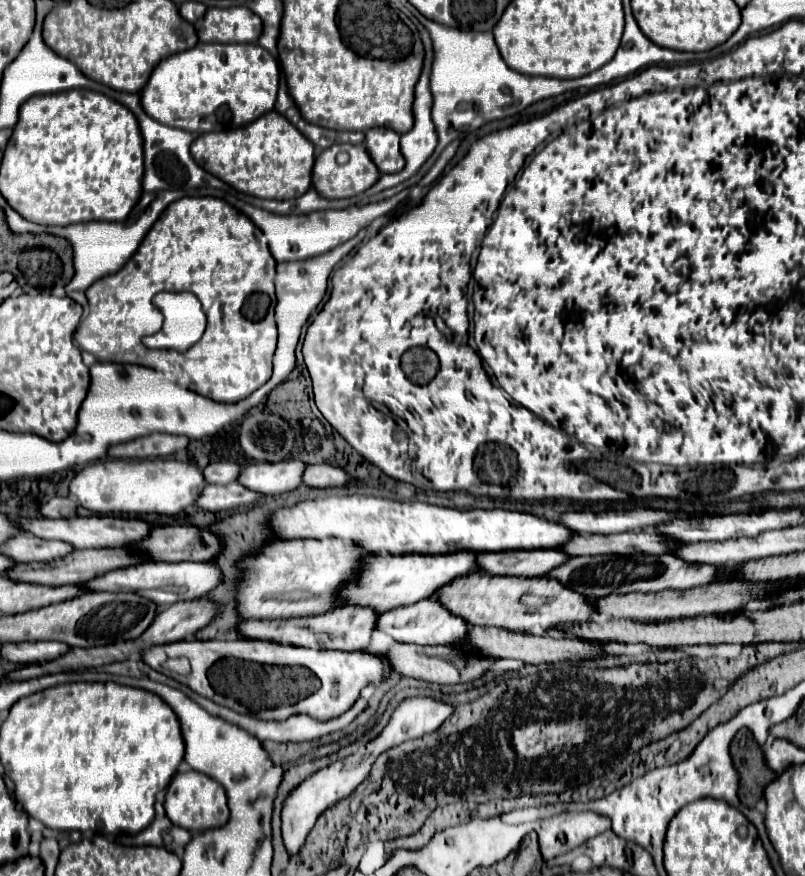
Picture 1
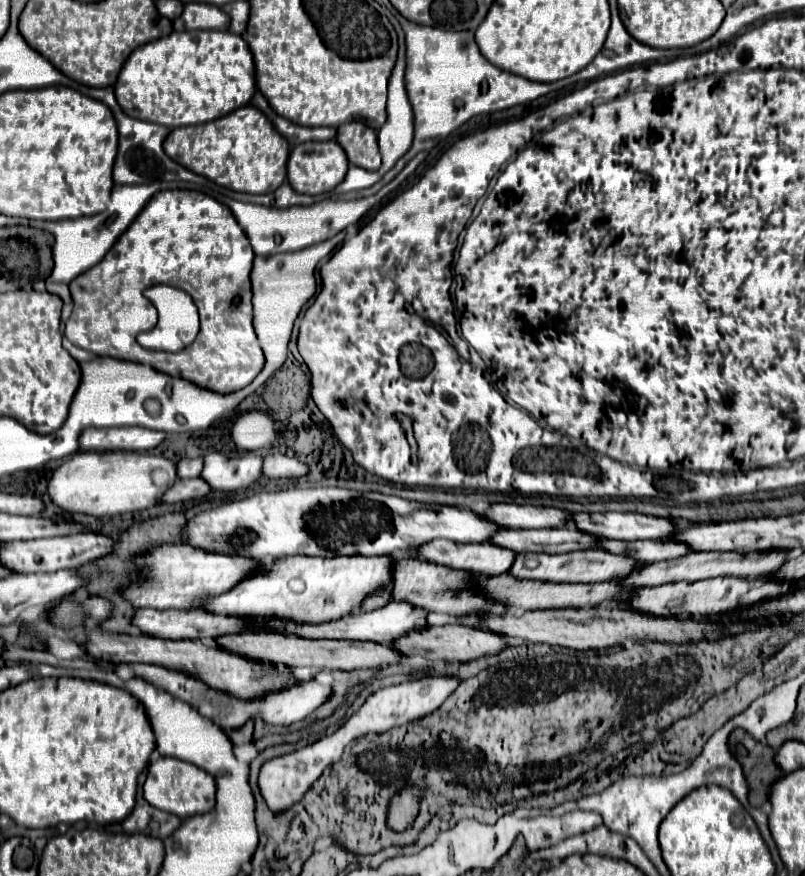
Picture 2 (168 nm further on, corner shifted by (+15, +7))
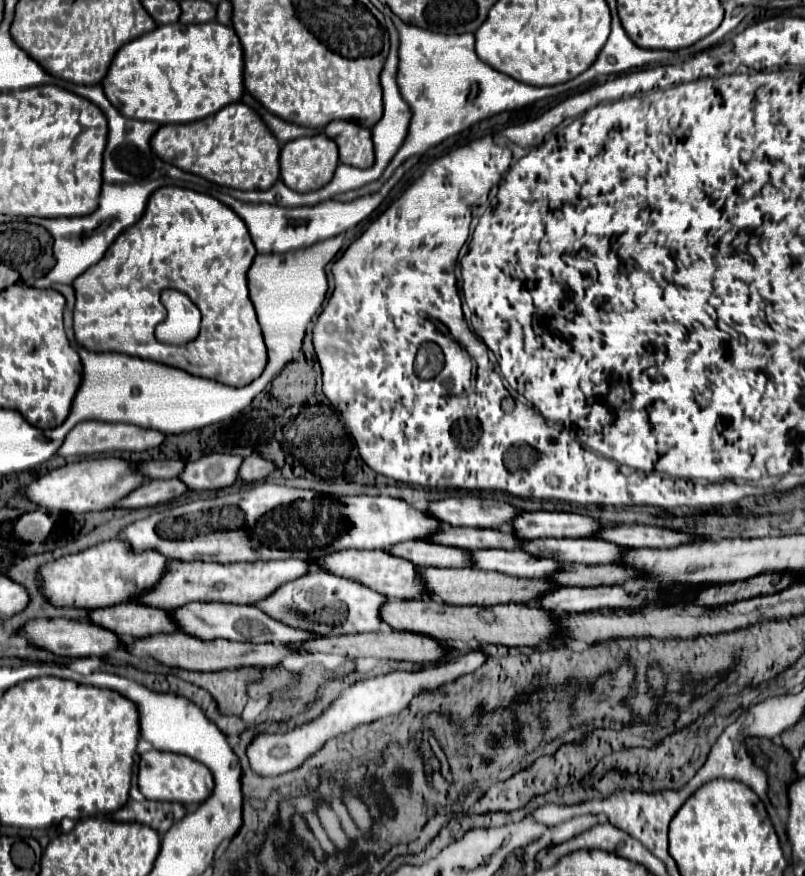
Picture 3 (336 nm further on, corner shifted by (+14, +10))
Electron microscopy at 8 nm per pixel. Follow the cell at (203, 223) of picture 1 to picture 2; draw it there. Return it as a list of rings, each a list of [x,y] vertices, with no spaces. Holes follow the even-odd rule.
[[[181,189],[161,191],[145,205],[145,209],[133,221],[133,225],[117,239],[117,243],[109,249],[109,253],[101,259],[101,263],[97,263],[95,267],[81,273],[77,279],[69,283],[75,307],[67,321],[65,335],[73,345],[87,349],[95,355],[137,361],[153,369],[161,369],[163,373],[169,373],[173,377],[183,377],[187,381],[193,381],[195,385],[201,385],[217,393],[243,389],[259,375],[265,363],[263,351],[259,347],[251,323],[253,317],[251,317],[249,273],[253,257],[255,255],[249,245],[249,239],[245,237],[245,233],[241,233],[241,227],[237,225],[233,213],[229,213],[229,207],[197,191]],[[157,283],[169,283],[187,291],[199,309],[201,333],[197,335],[195,343],[183,351],[161,353],[145,349],[137,343],[137,335],[152,329],[158,321],[156,308],[143,295],[147,287]]]

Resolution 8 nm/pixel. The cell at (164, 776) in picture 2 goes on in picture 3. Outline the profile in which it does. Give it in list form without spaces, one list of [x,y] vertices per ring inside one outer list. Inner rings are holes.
[[[150,750],[148,754],[142,754],[142,758],[140,758],[138,786],[140,786],[140,792],[150,800],[202,804],[204,800],[208,800],[208,796],[214,790],[214,778],[212,778],[212,772],[204,764],[200,764],[188,756]]]

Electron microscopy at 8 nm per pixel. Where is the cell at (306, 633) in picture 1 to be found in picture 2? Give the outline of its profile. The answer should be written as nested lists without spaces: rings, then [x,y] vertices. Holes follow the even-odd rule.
[[[137,609],[131,625],[151,637],[161,637],[161,639],[189,639],[189,641],[201,641],[201,639],[217,639],[227,633],[243,633],[247,627],[239,617],[223,617],[215,613],[207,613],[203,609],[167,609],[167,611],[157,611],[157,609]]]

